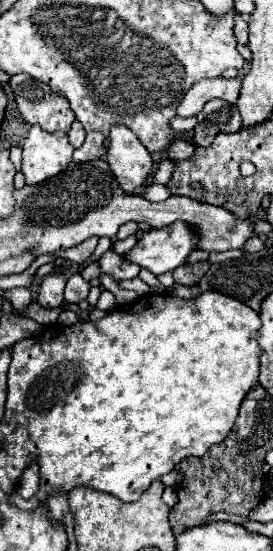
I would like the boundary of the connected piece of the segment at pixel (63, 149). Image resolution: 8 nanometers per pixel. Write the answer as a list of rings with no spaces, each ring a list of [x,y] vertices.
[[[31,126],[23,142],[21,172],[27,184],[39,184],[47,178],[63,172],[73,156],[73,146],[65,132],[45,132],[39,126]]]

